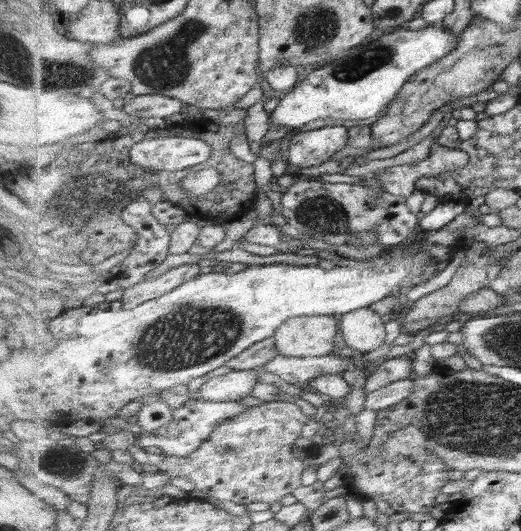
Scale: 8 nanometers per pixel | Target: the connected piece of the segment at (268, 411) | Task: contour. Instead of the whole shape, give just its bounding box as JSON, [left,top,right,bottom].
[150,401,311,506]

